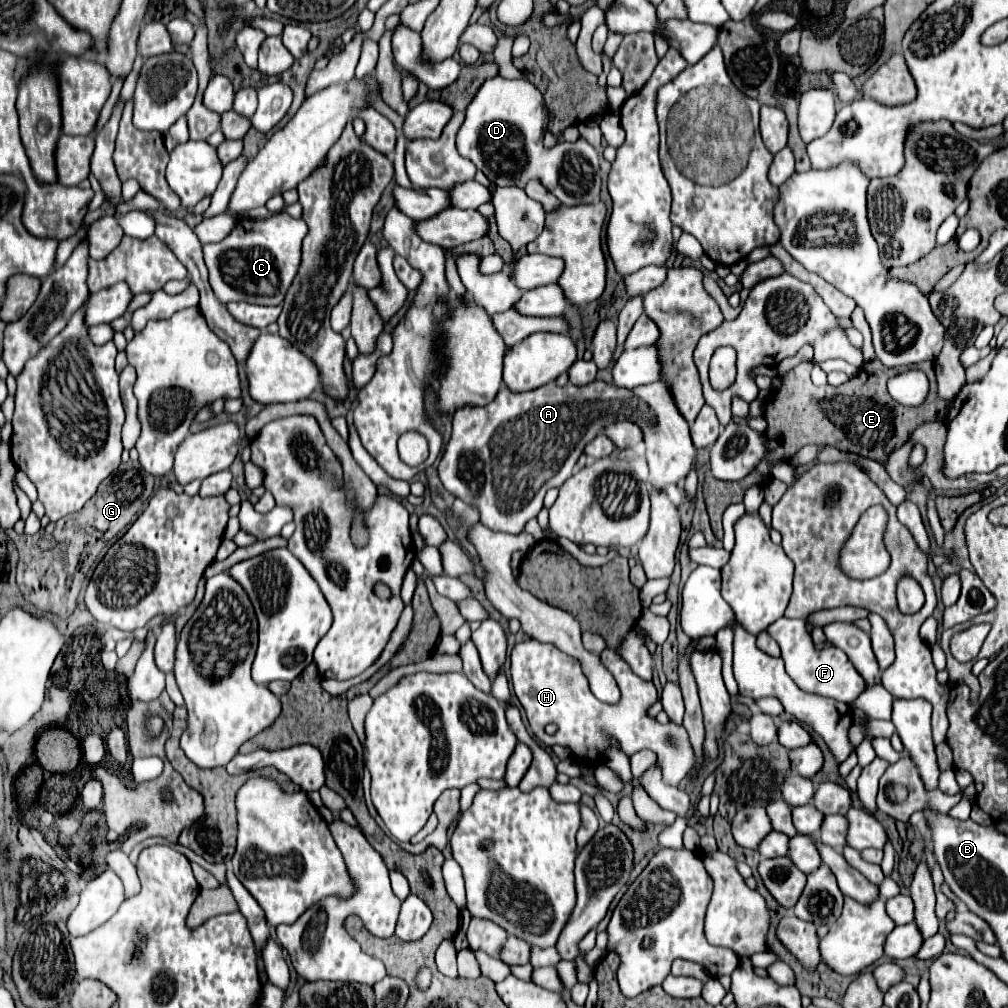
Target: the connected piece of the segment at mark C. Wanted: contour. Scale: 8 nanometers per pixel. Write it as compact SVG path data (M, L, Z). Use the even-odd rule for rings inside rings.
M276 213L262 221L240 219L230 235L202 247L210 271L210 285L222 303L246 301L254 305L280 305L300 265L300 247L306 237L306 223L288 213Z

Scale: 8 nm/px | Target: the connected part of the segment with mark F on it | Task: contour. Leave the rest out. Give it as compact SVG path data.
M782 617L774 623L770 623L770 627L766 627L764 631L780 645L782 659L786 663L786 671L802 691L822 695L822 697L830 697L830 699L852 705L856 701L856 697L866 689L862 677L858 675L858 671L854 669L854 665L850 663L848 655L842 649L838 649L838 647L816 649L814 647L810 633L806 631L804 621Z

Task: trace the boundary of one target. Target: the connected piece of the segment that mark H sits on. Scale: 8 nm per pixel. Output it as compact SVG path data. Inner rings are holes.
M526 639L512 649L510 655L510 677L514 685L514 693L520 705L526 709L528 723L534 735L544 745L566 745L572 749L578 763L596 767L602 763L604 747L608 745L610 737L620 741L620 747L626 755L638 753L642 749L650 749L658 755L658 765L664 771L664 781L670 785L678 785L688 769L694 765L694 751L688 743L686 729L682 725L660 725L654 717L646 715L650 707L650 695L658 695L652 681L644 681L630 671L630 667L618 657L614 649L604 649L600 655L606 669L614 675L622 699L618 705L604 705L598 701L592 691L586 691L586 677L582 673L580 663L574 657L564 655L550 643L540 643L534 639ZM620 707L634 707L634 709L620 709ZM556 723L558 733L546 735L544 725Z

